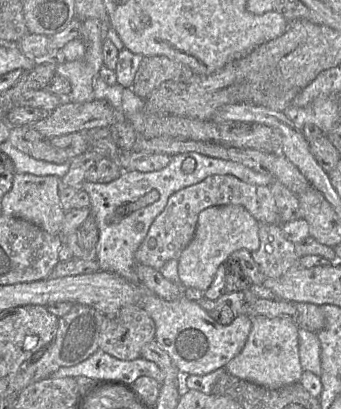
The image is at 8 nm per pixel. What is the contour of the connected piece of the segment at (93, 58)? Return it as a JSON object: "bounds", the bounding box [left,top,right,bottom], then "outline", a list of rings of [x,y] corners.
{"bounds":[55,18,103,103],"outline":[[[93,18],[83,21],[81,40],[85,45],[85,55],[76,61],[60,60],[55,74],[66,78],[71,91],[66,101],[74,103],[88,102],[94,99],[92,80],[103,66],[102,46],[98,21]]]}

